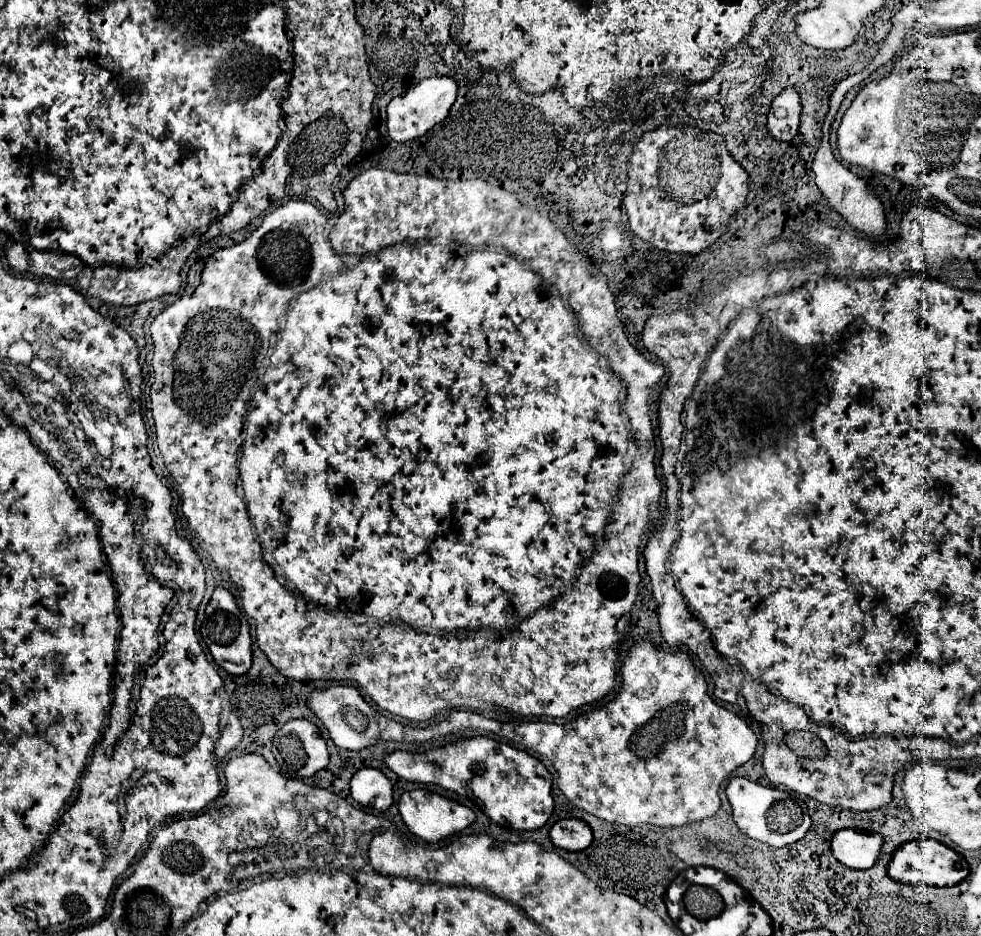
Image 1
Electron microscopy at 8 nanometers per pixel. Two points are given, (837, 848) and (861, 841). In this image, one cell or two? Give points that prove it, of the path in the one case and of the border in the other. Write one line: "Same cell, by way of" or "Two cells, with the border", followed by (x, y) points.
Same cell, by way of (849, 846)

